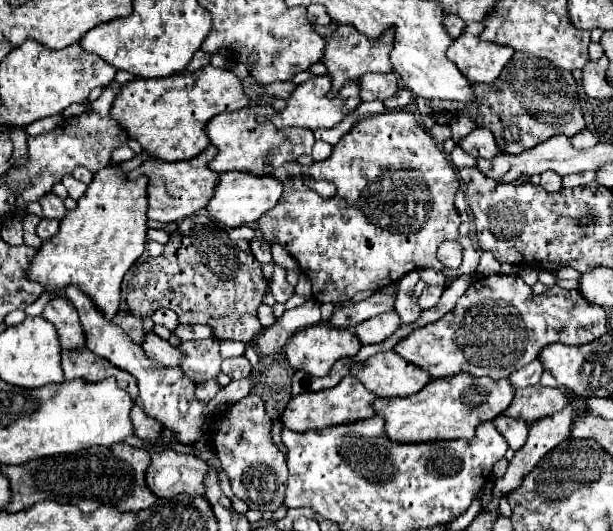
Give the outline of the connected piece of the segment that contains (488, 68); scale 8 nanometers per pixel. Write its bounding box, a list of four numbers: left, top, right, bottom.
[446,22,514,82]

